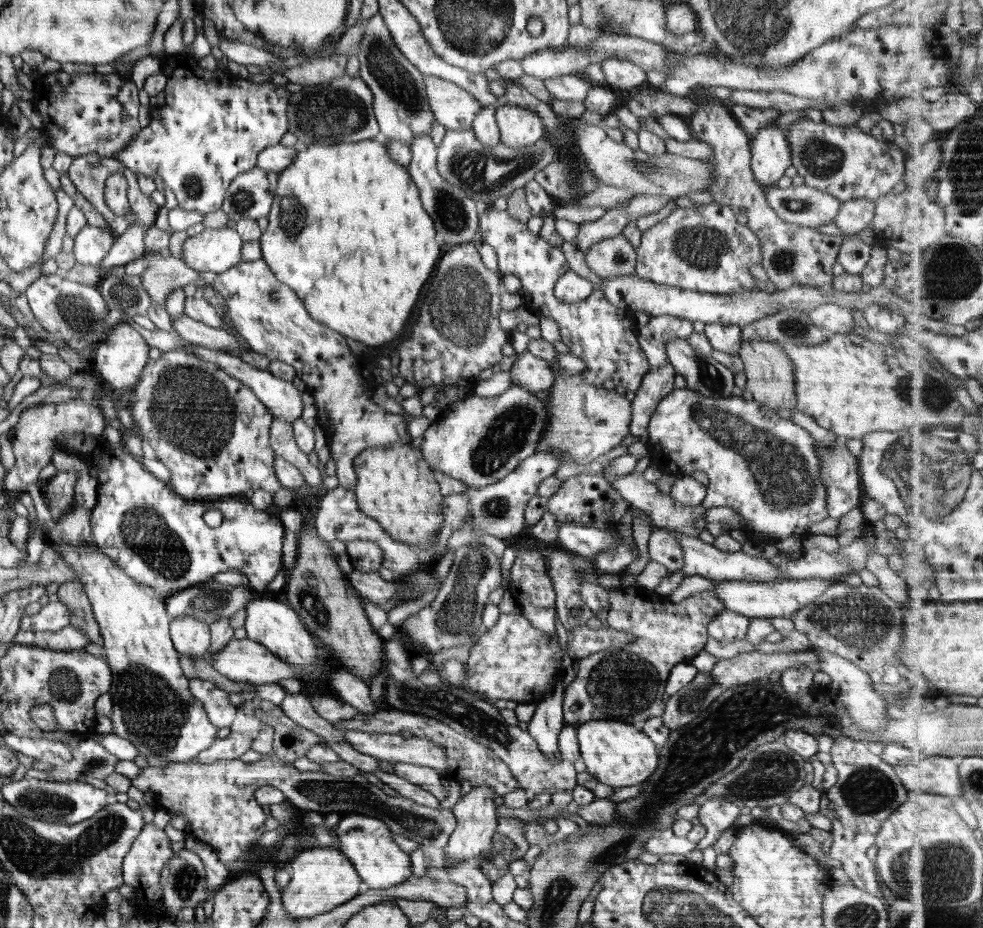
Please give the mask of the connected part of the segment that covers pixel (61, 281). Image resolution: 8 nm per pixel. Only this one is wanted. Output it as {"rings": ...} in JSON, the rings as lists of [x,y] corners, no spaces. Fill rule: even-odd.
{"rings":[[[44,275],[32,282],[25,292],[35,319],[53,334],[62,333],[66,346],[76,350],[84,350],[87,346],[92,348],[91,354],[97,344],[105,339],[107,332],[114,327],[115,315],[107,308],[107,304],[97,287],[85,286],[63,278],[63,275]]]}

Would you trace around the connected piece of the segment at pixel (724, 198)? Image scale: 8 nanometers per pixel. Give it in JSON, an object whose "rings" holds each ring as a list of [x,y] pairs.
{"rings":[[[704,88],[704,90],[698,92],[698,94],[693,93],[692,97],[697,104],[696,110],[689,122],[692,138],[698,142],[710,144],[712,150],[714,150],[712,156],[704,161],[708,162],[708,164],[714,168],[714,171],[712,171],[712,183],[710,183],[710,187],[704,192],[711,194],[714,203],[730,207],[736,206],[748,210],[749,215],[746,226],[748,226],[748,228],[750,228],[759,238],[763,254],[762,266],[766,269],[766,274],[768,275],[770,282],[780,291],[786,291],[795,285],[821,286],[832,284],[834,277],[832,274],[832,266],[834,266],[834,263],[837,261],[839,248],[843,243],[843,238],[841,236],[820,233],[814,228],[808,230],[806,227],[791,226],[791,224],[778,218],[774,213],[774,210],[766,203],[764,189],[761,186],[758,186],[757,182],[754,180],[751,170],[750,136],[746,135],[746,132],[744,132],[744,129],[736,122],[733,115],[724,109],[720,103],[721,100],[713,94],[710,88]]]}

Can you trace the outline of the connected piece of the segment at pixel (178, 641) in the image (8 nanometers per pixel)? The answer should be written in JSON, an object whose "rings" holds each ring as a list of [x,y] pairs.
{"rings":[[[193,617],[171,620],[170,637],[176,652],[184,657],[200,659],[211,646],[209,625]]]}

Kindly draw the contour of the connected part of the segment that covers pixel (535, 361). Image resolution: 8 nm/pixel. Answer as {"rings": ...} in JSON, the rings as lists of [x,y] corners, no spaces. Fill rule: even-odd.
{"rings":[[[525,350],[509,370],[511,384],[532,392],[549,390],[555,384],[555,372],[547,360],[535,357]]]}

